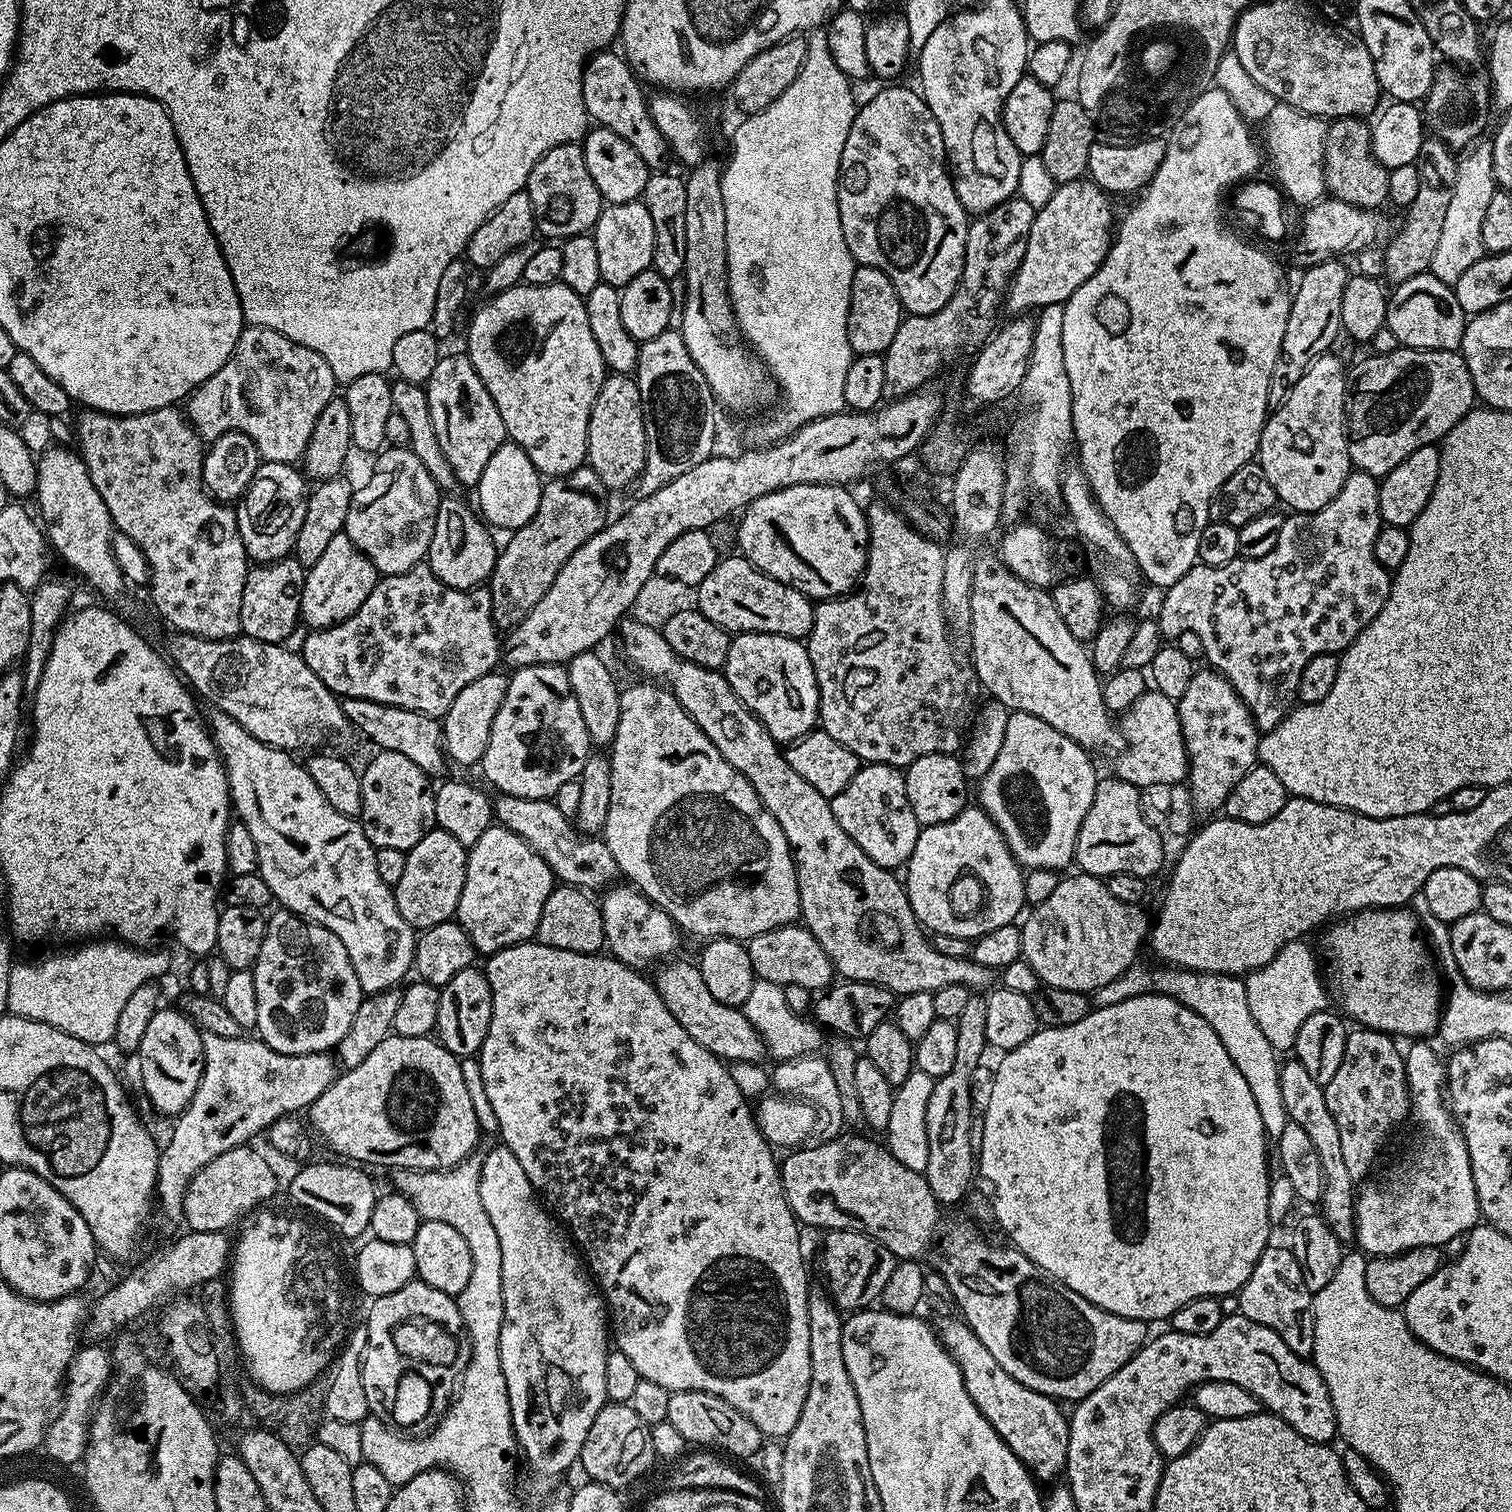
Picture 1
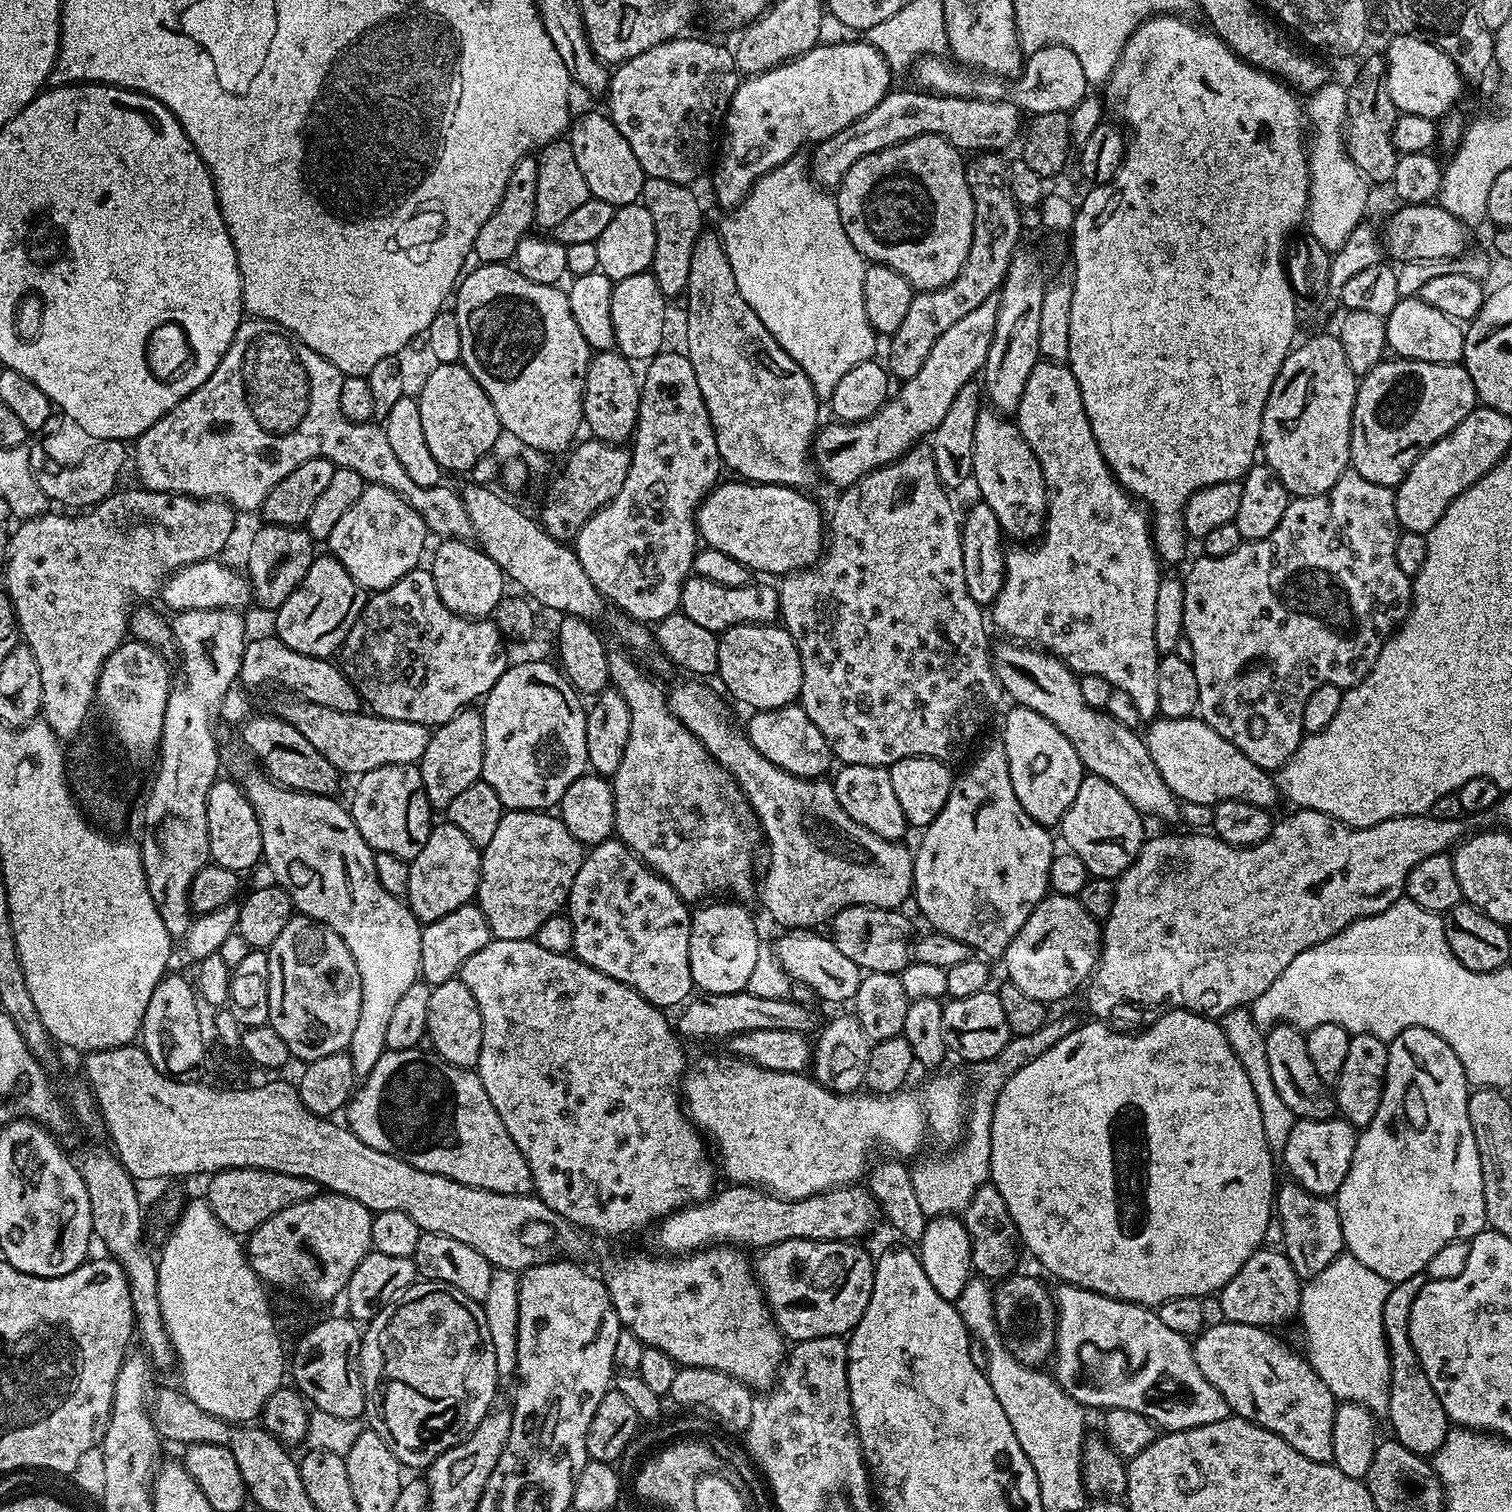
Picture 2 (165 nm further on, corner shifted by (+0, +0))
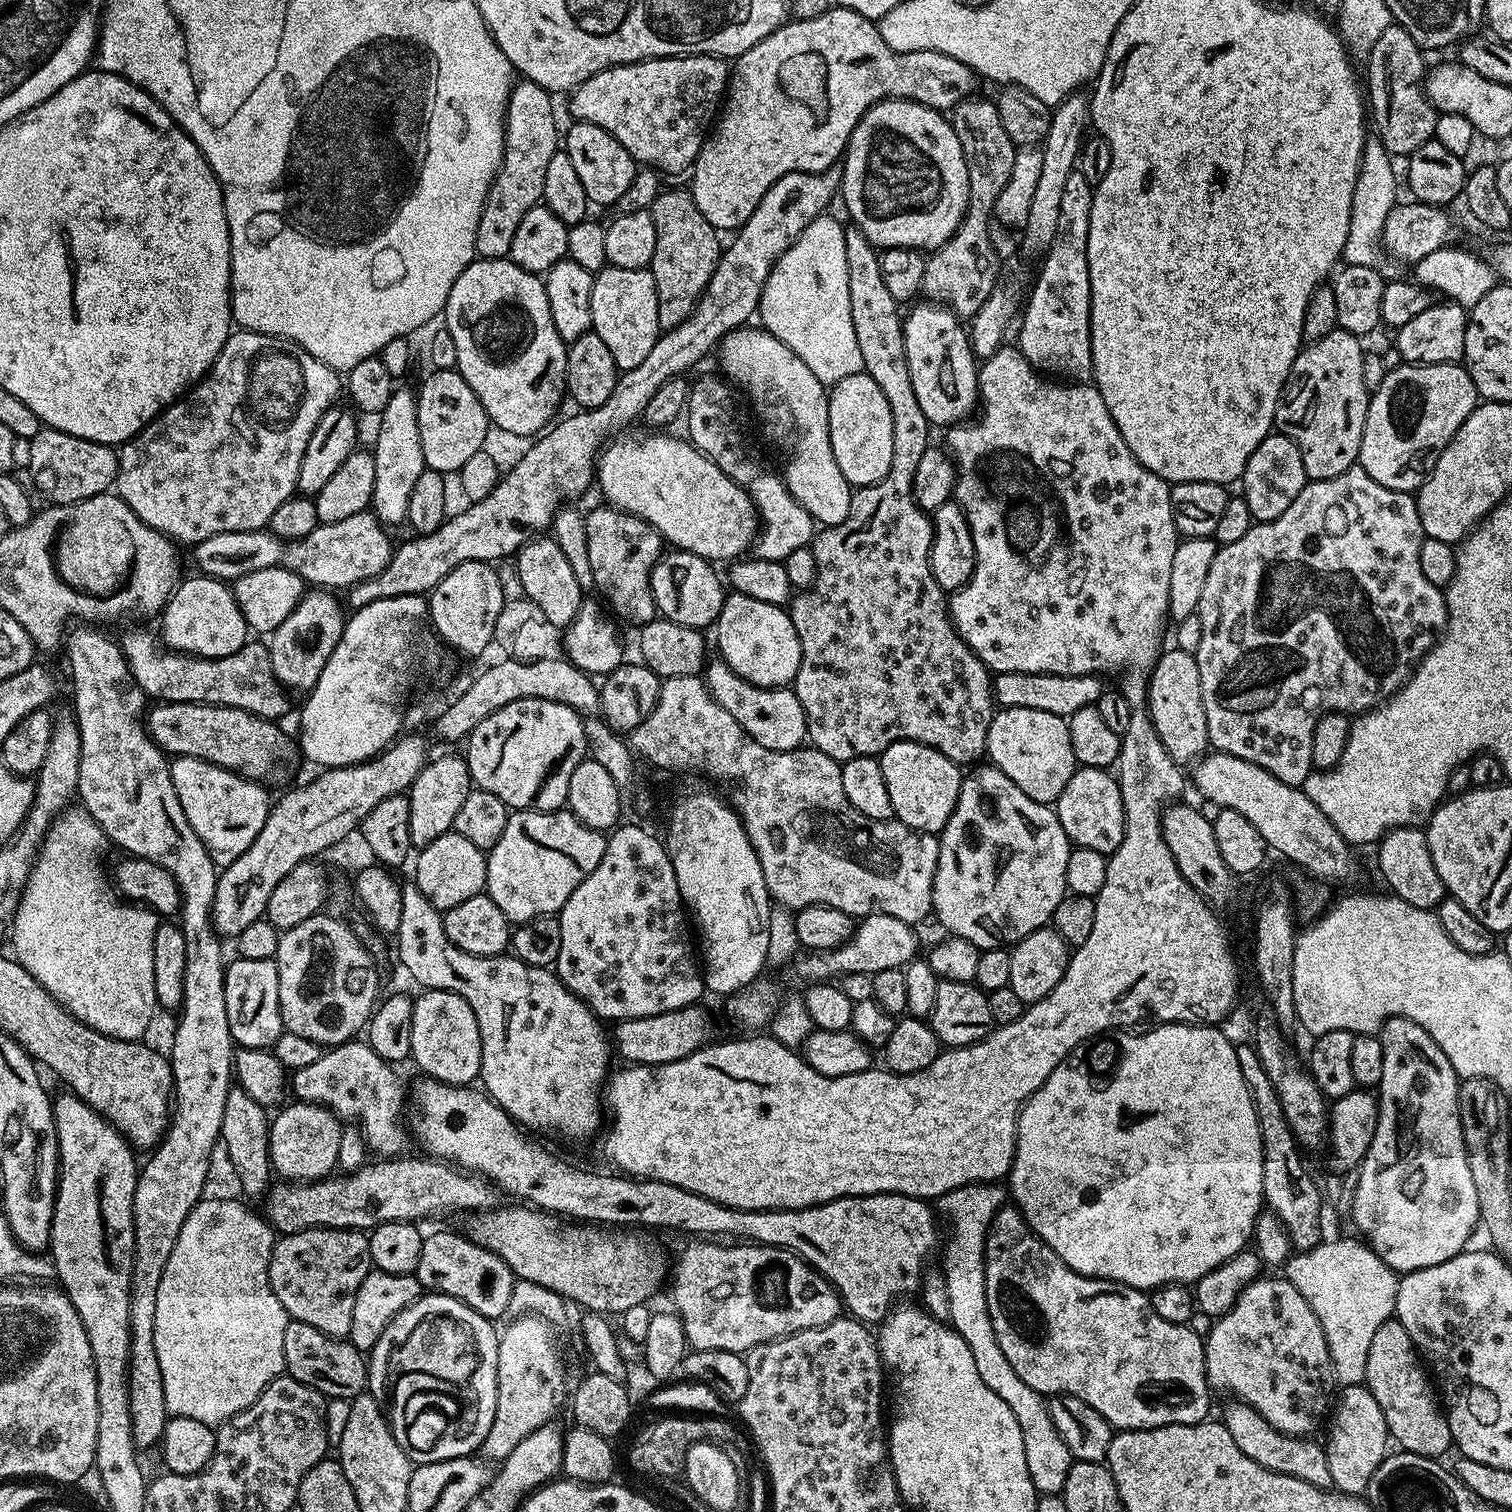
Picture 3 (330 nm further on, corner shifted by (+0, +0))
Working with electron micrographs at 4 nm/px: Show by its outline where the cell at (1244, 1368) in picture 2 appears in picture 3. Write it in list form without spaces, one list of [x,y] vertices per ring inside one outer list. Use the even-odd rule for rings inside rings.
[[[1232,1402],[1222,1416],[1222,1422],[1226,1430],[1230,1430],[1230,1438],[1234,1438],[1238,1450],[1246,1454],[1246,1458],[1254,1458],[1260,1466],[1266,1466],[1268,1470],[1274,1470],[1278,1474],[1290,1474],[1294,1478],[1302,1478],[1304,1482],[1310,1482],[1319,1488],[1331,1489],[1333,1487],[1330,1476],[1329,1463],[1325,1452],[1325,1445],[1316,1441],[1316,1438],[1307,1436],[1288,1436],[1285,1432],[1279,1432],[1258,1410],[1243,1402]]]

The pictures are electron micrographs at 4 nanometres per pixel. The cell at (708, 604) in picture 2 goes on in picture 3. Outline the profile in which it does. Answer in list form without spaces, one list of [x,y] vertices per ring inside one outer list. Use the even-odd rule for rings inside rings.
[[[672,550],[661,555],[650,574],[650,590],[654,594],[656,611],[670,622],[678,622],[682,626],[708,630],[715,625],[716,616],[724,602],[725,589],[720,589],[720,580],[709,561],[703,560],[693,552]]]

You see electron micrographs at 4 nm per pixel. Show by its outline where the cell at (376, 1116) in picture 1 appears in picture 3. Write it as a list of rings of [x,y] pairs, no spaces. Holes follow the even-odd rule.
[[[420,1078],[416,1085],[410,1088],[410,1103],[407,1105],[406,1120],[410,1125],[411,1135],[420,1143],[421,1153],[429,1157],[451,1162],[455,1167],[461,1170],[467,1170],[473,1174],[479,1174],[486,1180],[491,1180],[501,1193],[509,1192],[512,1196],[517,1196],[517,1201],[527,1202],[531,1207],[537,1210],[543,1210],[553,1213],[561,1218],[571,1218],[576,1222],[595,1222],[600,1226],[615,1226],[620,1230],[628,1230],[631,1224],[641,1224],[644,1228],[669,1228],[672,1232],[689,1232],[692,1238],[739,1238],[744,1242],[755,1242],[758,1244],[767,1244],[773,1248],[787,1248],[796,1256],[800,1256],[810,1265],[815,1272],[825,1276],[830,1281],[836,1293],[840,1295],[843,1307],[848,1308],[855,1319],[869,1325],[875,1325],[883,1321],[884,1317],[892,1311],[897,1302],[903,1301],[907,1292],[915,1293],[920,1287],[920,1277],[929,1263],[932,1251],[939,1249],[942,1244],[942,1228],[936,1225],[938,1221],[937,1213],[933,1205],[927,1200],[917,1200],[915,1196],[900,1196],[897,1192],[880,1192],[876,1196],[843,1196],[837,1200],[831,1200],[825,1204],[816,1204],[812,1208],[774,1208],[763,1212],[754,1210],[742,1210],[741,1208],[727,1208],[724,1204],[714,1202],[710,1198],[702,1198],[702,1194],[694,1194],[690,1190],[682,1190],[682,1186],[670,1186],[670,1182],[658,1182],[657,1180],[646,1180],[643,1178],[633,1178],[627,1174],[615,1174],[616,1176],[607,1176],[604,1172],[587,1172],[584,1168],[575,1168],[572,1164],[567,1164],[564,1160],[555,1160],[546,1149],[538,1144],[531,1144],[526,1137],[518,1131],[518,1125],[512,1117],[506,1115],[495,1102],[490,1099],[483,1091],[477,1090],[472,1086],[457,1086],[455,1084],[443,1084],[437,1080]]]

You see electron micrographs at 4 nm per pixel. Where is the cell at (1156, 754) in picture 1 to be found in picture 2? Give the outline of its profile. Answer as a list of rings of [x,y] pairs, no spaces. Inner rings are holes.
[[[1195,715],[1182,718],[1160,716],[1147,725],[1146,743],[1154,766],[1162,774],[1162,782],[1180,802],[1202,802],[1213,806],[1224,800],[1245,800],[1259,808],[1271,809],[1278,800],[1275,779],[1260,768],[1238,746],[1226,742],[1202,718]]]

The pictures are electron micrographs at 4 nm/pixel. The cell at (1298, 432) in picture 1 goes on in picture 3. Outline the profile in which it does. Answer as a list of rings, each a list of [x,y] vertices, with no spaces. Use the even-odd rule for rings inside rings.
[[[1339,326],[1318,342],[1305,343],[1280,391],[1274,428],[1298,446],[1309,481],[1334,478],[1359,461],[1370,399],[1362,376],[1366,348],[1360,344],[1361,337]]]

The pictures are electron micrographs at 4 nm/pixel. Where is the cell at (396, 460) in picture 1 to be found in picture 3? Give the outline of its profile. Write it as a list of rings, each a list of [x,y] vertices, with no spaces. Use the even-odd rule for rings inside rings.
[[[371,511],[354,514],[354,518],[346,518],[342,522],[333,524],[319,524],[310,534],[301,540],[287,542],[275,536],[273,532],[261,530],[258,532],[219,532],[191,549],[192,560],[197,564],[199,571],[205,576],[212,576],[215,580],[234,582],[240,576],[254,574],[254,570],[267,568],[288,568],[298,573],[304,579],[305,585],[319,586],[324,590],[347,590],[353,584],[374,578],[386,570],[386,562],[390,562],[394,551],[394,543],[388,537],[389,529],[381,524],[378,517]]]

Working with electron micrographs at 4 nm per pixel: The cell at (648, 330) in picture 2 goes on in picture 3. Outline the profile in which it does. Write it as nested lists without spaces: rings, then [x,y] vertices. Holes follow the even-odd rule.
[[[605,266],[595,273],[592,278],[592,289],[590,290],[590,318],[592,319],[591,331],[602,338],[616,363],[620,372],[634,370],[634,366],[642,366],[642,362],[654,350],[654,342],[662,334],[658,322],[658,290],[654,286],[654,274],[648,268],[613,268]]]

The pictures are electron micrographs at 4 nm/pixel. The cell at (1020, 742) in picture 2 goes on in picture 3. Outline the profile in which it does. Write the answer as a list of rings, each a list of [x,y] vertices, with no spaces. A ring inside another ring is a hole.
[[[1000,708],[990,722],[986,756],[1026,798],[1049,806],[1055,805],[1078,767],[1074,746],[1070,746],[1067,719],[1046,710]]]

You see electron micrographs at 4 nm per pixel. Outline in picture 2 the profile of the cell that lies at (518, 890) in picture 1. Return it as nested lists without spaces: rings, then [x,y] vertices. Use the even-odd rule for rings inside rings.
[[[544,810],[505,811],[502,822],[498,822],[498,830],[494,830],[494,838],[490,838],[480,853],[480,885],[476,891],[476,900],[493,937],[498,940],[533,939],[538,926],[567,905],[570,886],[574,886],[574,878],[578,878],[585,855],[585,845],[579,844],[574,834],[566,830],[559,815]]]

